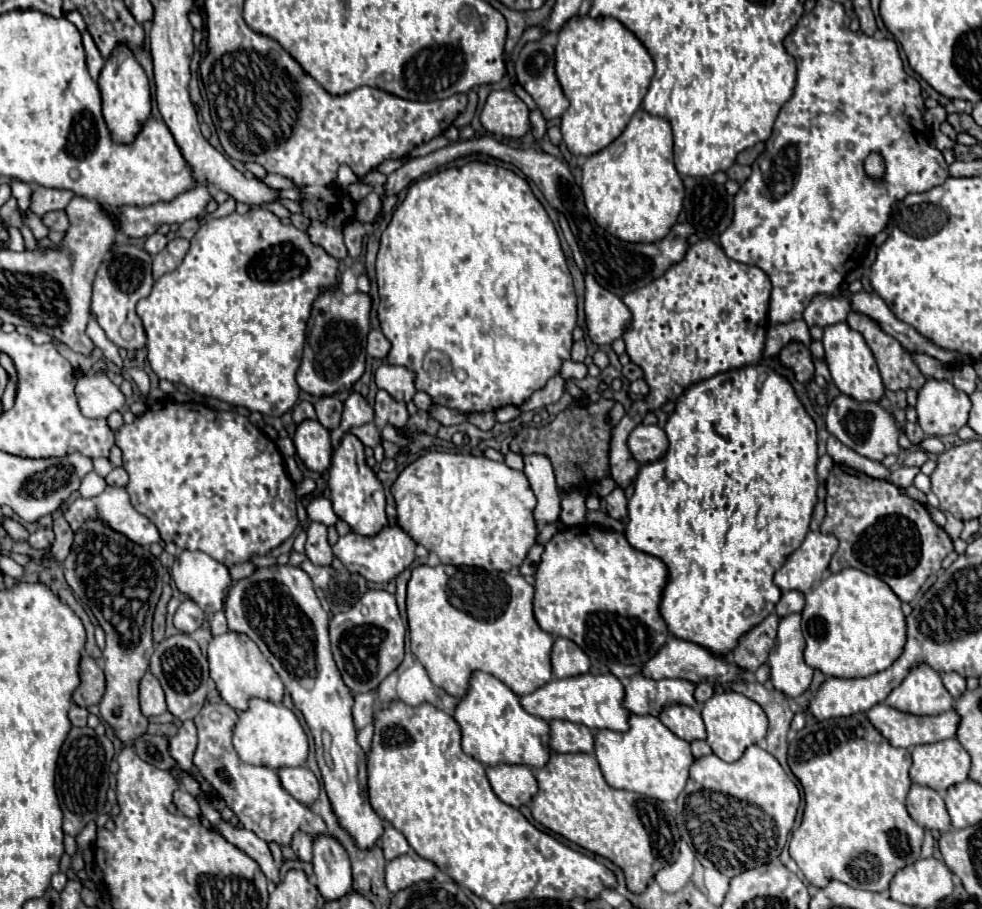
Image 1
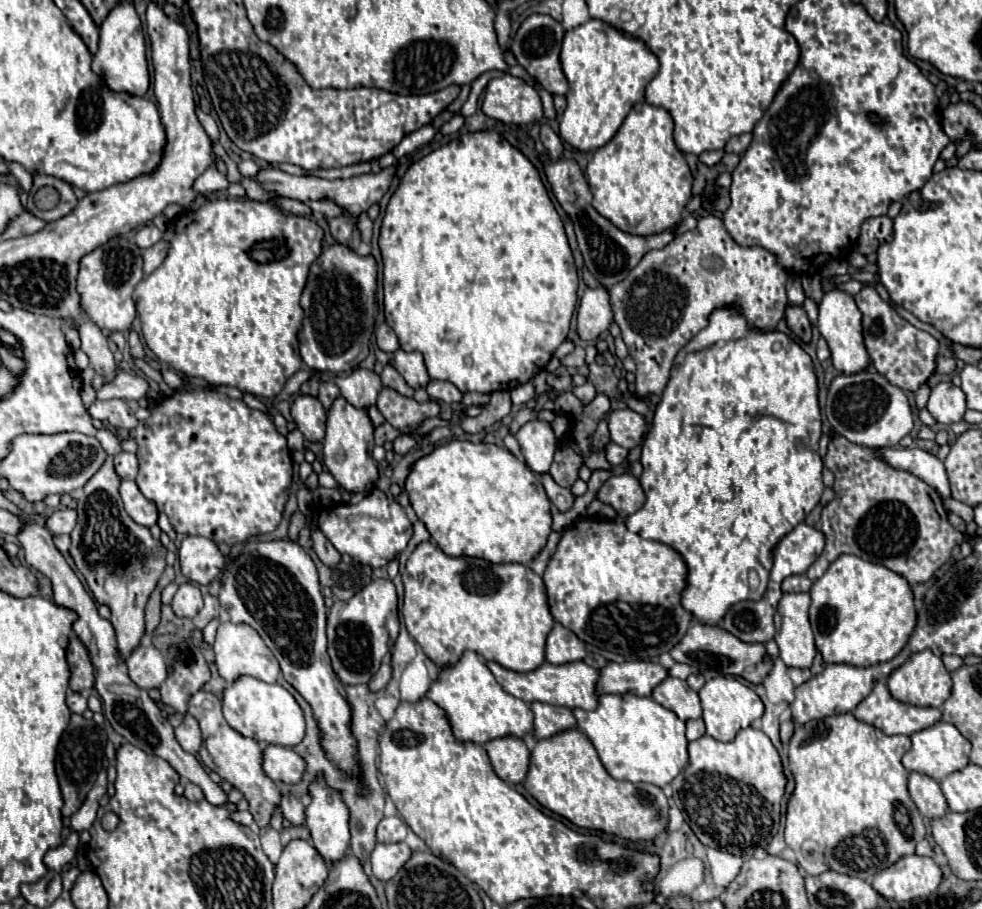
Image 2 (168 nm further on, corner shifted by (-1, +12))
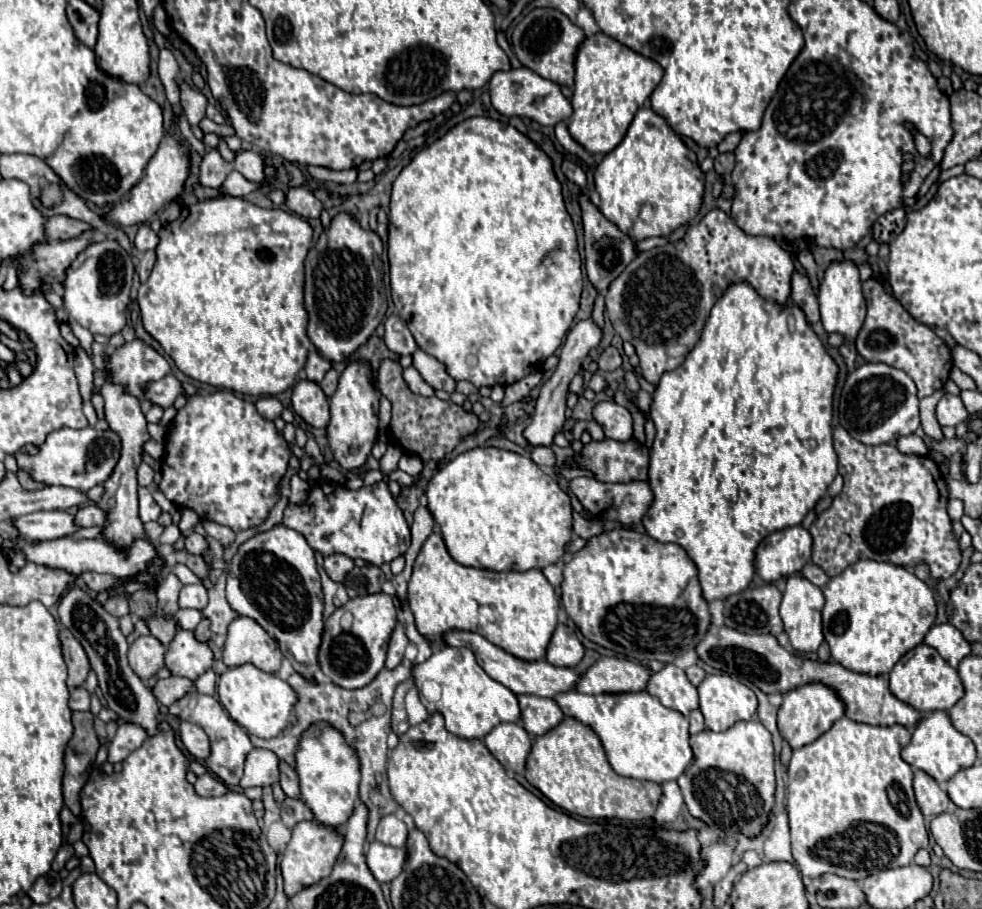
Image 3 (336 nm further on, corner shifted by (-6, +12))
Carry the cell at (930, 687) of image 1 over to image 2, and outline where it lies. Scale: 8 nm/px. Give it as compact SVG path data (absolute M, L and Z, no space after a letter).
M930 649L912 653L908 661L904 661L900 667L896 667L888 677L888 689L894 699L908 703L908 705L920 705L920 707L942 707L942 703L950 697L952 691L952 679L948 669L944 667L942 659L936 657Z

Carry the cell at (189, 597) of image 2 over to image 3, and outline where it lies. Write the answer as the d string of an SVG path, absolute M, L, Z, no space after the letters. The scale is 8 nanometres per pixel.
M197 583L197 585L183 585L179 593L179 607L181 609L197 609L203 611L207 605L207 589Z

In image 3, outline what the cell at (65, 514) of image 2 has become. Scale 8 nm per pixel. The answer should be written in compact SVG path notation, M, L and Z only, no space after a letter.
M89 503L75 511L75 523L79 527L101 527L105 523L105 513L101 513L101 509L97 509L95 503Z

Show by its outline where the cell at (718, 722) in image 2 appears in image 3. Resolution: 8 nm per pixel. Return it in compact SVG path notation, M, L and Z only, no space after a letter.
M707 675L697 691L705 727L711 731L727 731L737 721L751 721L757 713L755 693L729 675Z

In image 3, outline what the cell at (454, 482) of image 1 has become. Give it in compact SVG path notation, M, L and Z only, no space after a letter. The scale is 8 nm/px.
M475 447L447 465L443 465L427 483L427 509L441 527L449 555L467 567L483 567L491 571L527 571L543 569L561 559L565 545L571 541L571 501L559 487L557 479L539 469L529 457L497 449Z

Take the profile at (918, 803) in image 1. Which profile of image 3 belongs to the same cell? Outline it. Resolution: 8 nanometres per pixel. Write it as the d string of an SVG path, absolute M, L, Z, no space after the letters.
M915 771L913 789L915 789L917 803L921 807L921 813L925 815L927 821L945 813L945 811L949 811L949 805L951 805L949 795L925 771Z

